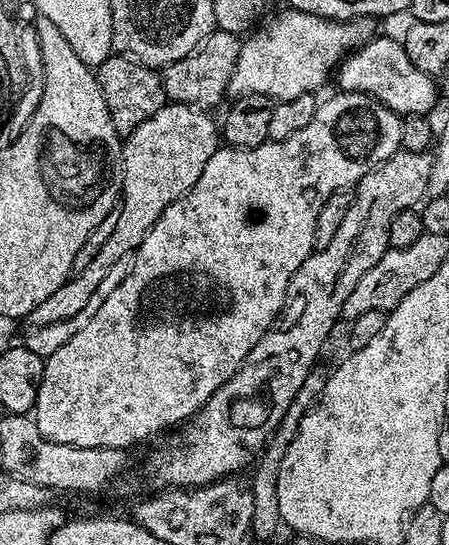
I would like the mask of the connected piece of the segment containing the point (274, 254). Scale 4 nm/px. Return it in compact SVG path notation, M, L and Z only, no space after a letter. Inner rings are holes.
M341 90L336 93L318 105L315 116L311 116L311 124L307 124L307 128L299 128L299 132L295 132L295 136L287 136L287 140L264 142L254 150L219 148L215 156L207 160L207 168L203 168L199 180L195 180L193 187L179 200L175 200L175 204L171 204L163 212L163 216L159 216L159 220L155 220L151 232L147 232L143 244L133 254L133 270L127 276L127 280L123 280L123 284L119 284L119 288L115 288L115 292L111 292L111 296L103 300L99 312L95 312L95 316L91 316L91 320L87 320L87 324L79 328L79 332L75 332L75 336L71 336L71 340L67 340L63 348L59 348L59 352L45 359L45 371L39 384L39 396L35 407L35 421L43 437L52 442L71 444L79 448L115 448L128 451L129 446L147 441L152 434L157 434L168 426L177 428L188 422L203 408L203 404L207 404L207 400L211 400L211 396L219 387L231 380L231 376L235 376L237 369L247 360L251 348L259 344L259 340L280 314L291 276L295 276L303 260L307 260L313 253L315 220L327 199L342 189L341 174L349 170L350 183L356 184L363 176L367 176L367 172L383 165L391 155L402 149L402 115L396 114L370 94L360 94L354 90ZM188 274L193 278L206 278L213 285L214 300L221 306L189 306L188 296L181 294L185 290L184 284L177 282L173 286L173 278L185 278Z

